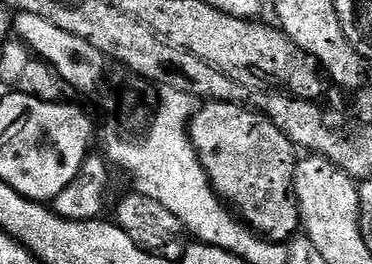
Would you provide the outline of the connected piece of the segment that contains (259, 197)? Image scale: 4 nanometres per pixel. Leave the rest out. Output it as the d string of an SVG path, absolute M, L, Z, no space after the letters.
M206 102L199 105L192 115L188 127L190 141L198 152L198 159L214 185L218 197L225 200L231 207L238 206L237 213L241 221L251 230L257 232L268 242L289 243L299 233L302 217L298 211L298 199L294 197L294 177L300 161L296 147L268 115L261 113L245 104L236 102Z

